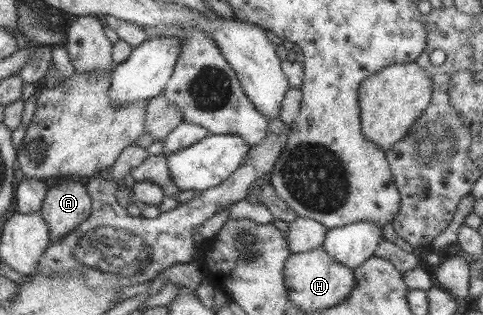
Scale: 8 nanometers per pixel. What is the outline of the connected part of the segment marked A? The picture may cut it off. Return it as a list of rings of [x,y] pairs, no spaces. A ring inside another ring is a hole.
[[[63,180],[51,185],[43,210],[48,222],[52,243],[63,240],[92,215],[93,199],[88,192],[87,181]]]

